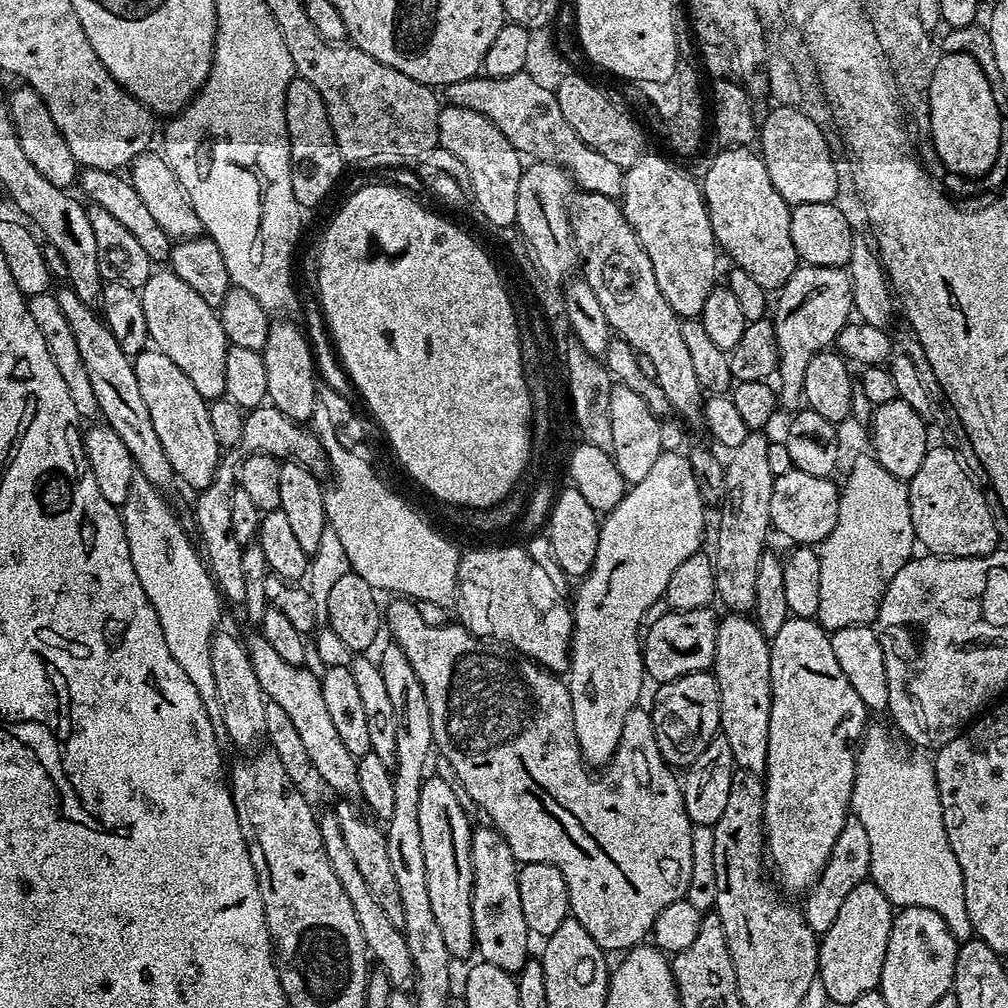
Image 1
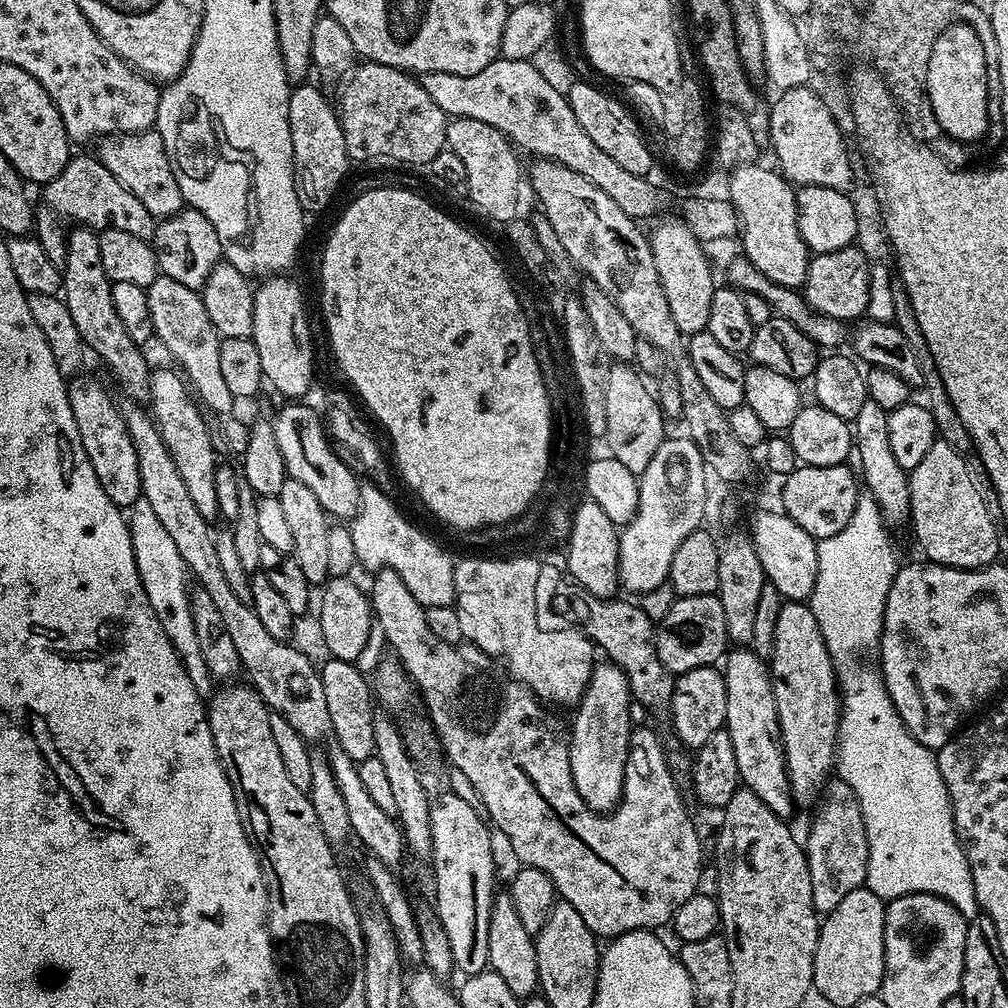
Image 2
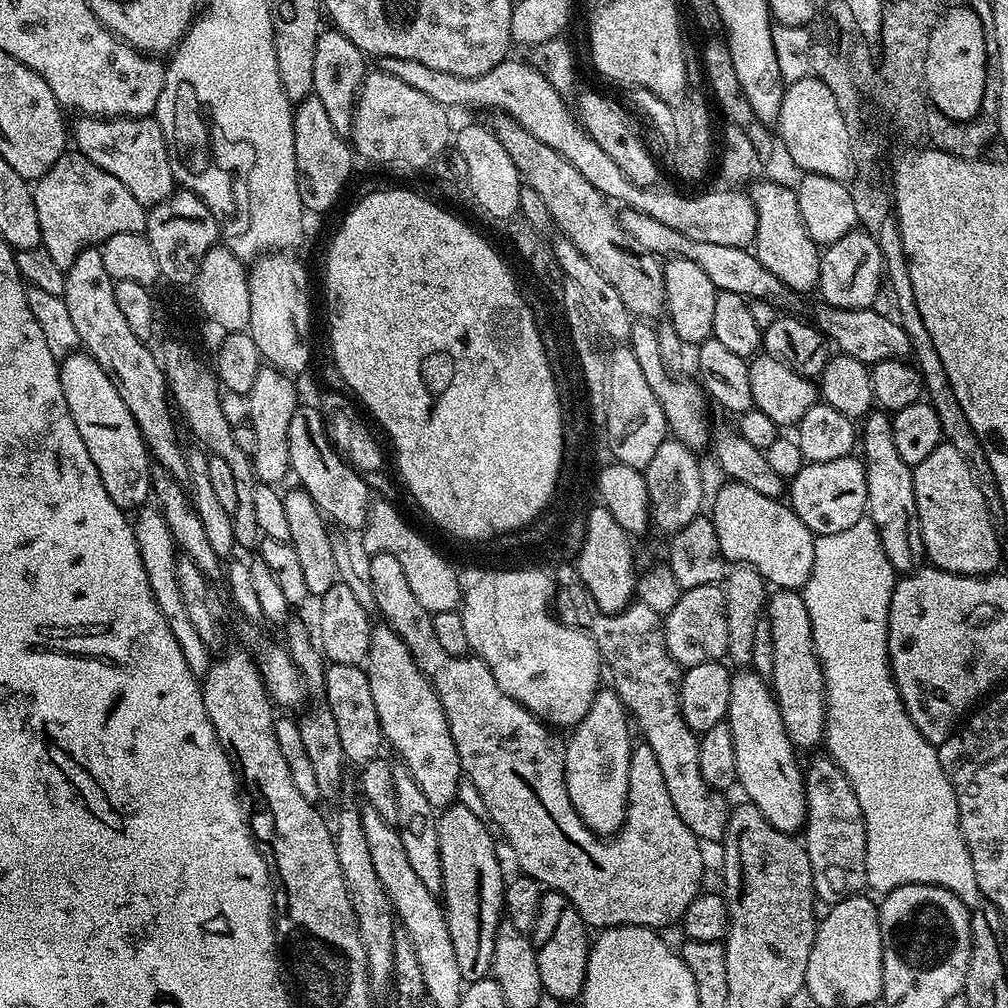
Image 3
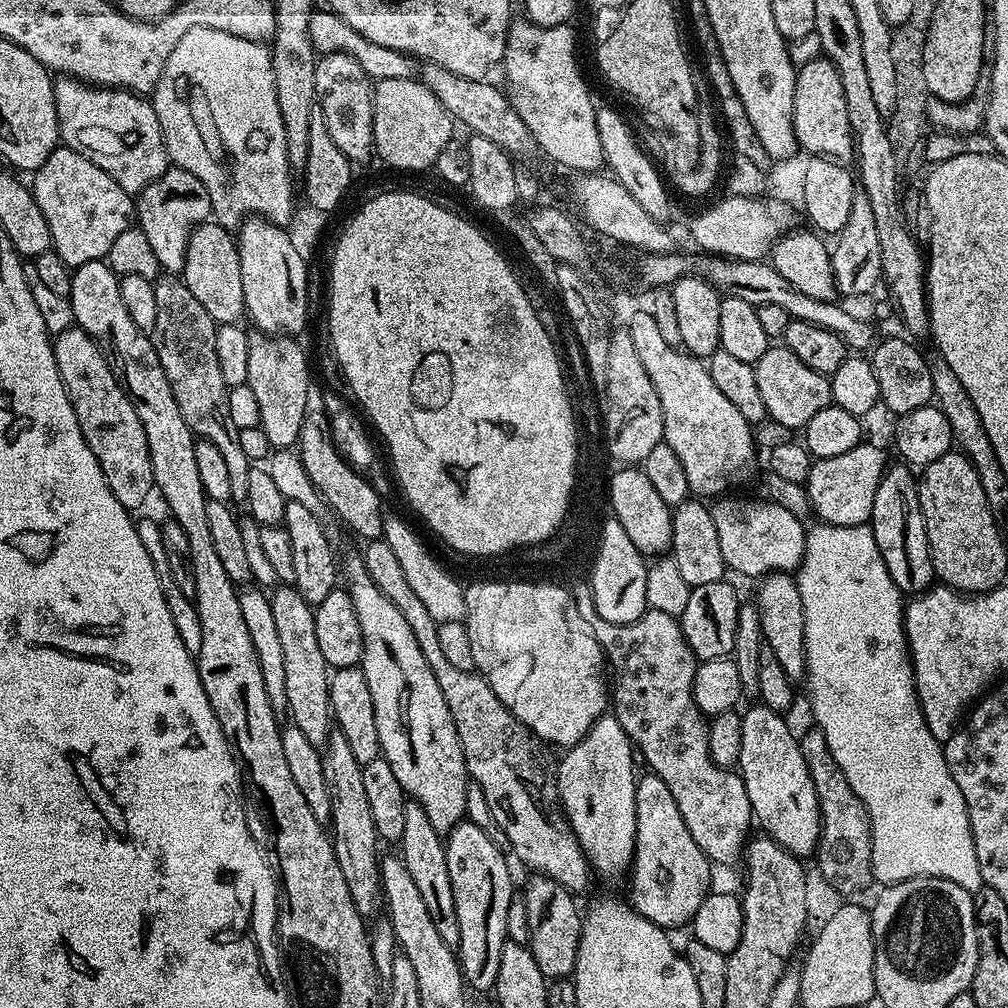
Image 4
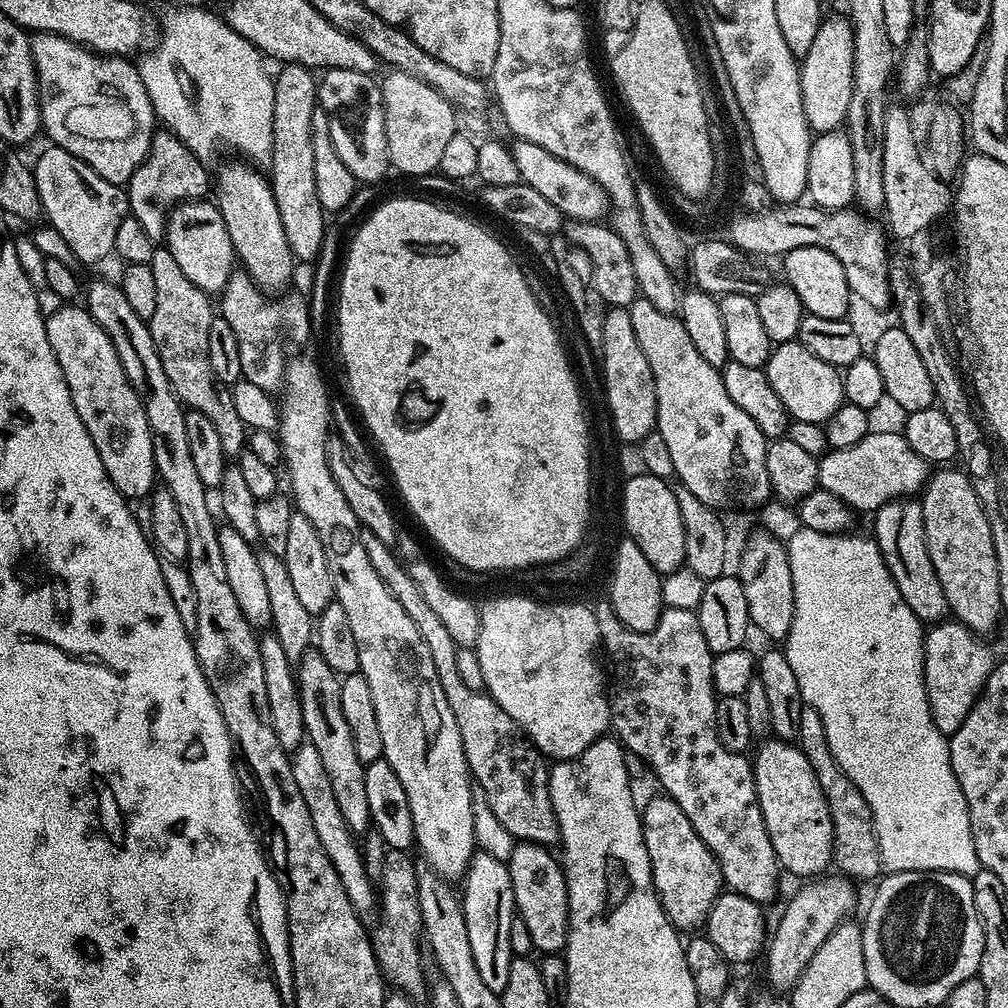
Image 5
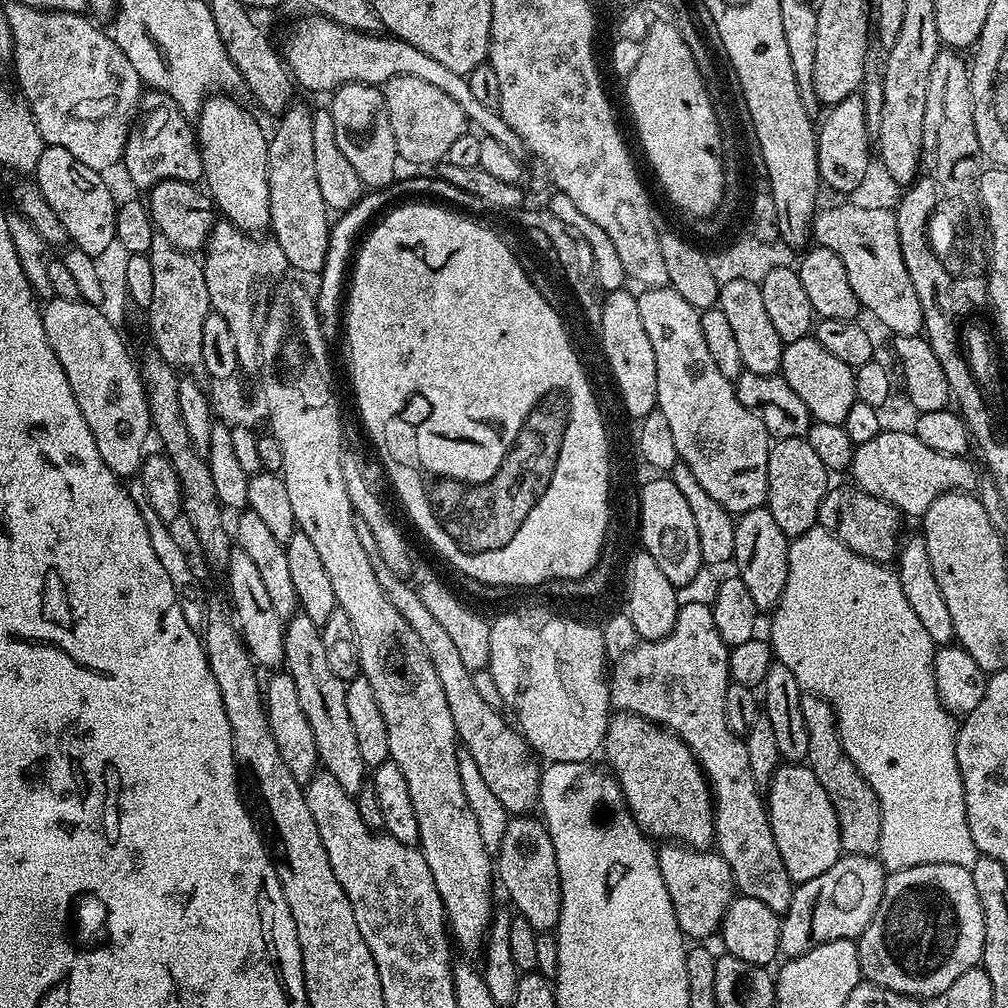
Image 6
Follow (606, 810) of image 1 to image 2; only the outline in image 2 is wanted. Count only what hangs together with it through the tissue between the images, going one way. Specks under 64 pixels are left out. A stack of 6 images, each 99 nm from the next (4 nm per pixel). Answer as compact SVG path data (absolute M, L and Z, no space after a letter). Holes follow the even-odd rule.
M382 568L373 576L376 577L370 587L370 599L379 635L381 632L388 639L389 646L396 651L395 659L418 689L422 704L428 707L426 715L432 722L439 747L448 755L449 765L470 778L474 790L478 790L478 798L482 798L482 806L486 806L488 820L494 828L496 823L495 831L508 839L519 863L542 870L554 882L557 897L578 910L582 922L590 926L597 938L615 938L639 928L656 930L659 924L667 925L678 906L697 895L700 836L695 822L688 817L688 808L668 769L668 756L659 738L648 728L633 727L620 802L607 814L596 812L582 802L574 786L565 729L564 732L560 729L559 722L536 695L525 684L512 679L475 644L451 644L434 638L430 626L426 626L424 605L406 590L406 582L394 570Z

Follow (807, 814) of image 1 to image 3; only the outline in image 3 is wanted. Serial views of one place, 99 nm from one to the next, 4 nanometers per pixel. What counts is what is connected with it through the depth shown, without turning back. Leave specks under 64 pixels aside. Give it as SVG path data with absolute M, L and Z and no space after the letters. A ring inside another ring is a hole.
M776 590L766 601L766 619L774 646L774 670L770 687L780 708L782 722L797 749L820 744L824 734L824 676L812 641L810 614L803 595L796 590Z

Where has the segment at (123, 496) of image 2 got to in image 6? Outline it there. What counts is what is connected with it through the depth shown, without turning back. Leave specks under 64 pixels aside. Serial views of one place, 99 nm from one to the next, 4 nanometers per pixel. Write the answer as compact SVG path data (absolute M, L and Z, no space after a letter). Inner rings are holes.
M52 298L42 308L44 329L54 354L58 354L58 362L62 362L62 370L66 370L66 378L70 382L70 390L74 390L74 398L82 410L82 418L86 418L86 426L90 426L94 442L98 442L98 454L102 454L102 462L106 462L106 466L110 466L112 473L118 477L135 477L146 455L144 443L148 436L150 440L152 419L148 413L148 393L144 390L144 379L140 376L137 361L132 361L119 330L100 311L97 305L86 304L81 299Z

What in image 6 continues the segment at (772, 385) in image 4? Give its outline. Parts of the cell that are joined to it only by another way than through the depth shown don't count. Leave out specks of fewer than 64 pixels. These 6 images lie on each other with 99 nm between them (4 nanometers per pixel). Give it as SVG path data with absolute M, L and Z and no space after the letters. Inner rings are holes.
M811 335L784 345L779 375L784 377L790 390L794 390L794 394L806 402L806 410L815 422L843 424L846 414L850 414L850 406L854 406L857 399L854 390L855 371L846 366L846 362L834 358L834 354L830 354L830 350L826 350L826 346L822 346Z

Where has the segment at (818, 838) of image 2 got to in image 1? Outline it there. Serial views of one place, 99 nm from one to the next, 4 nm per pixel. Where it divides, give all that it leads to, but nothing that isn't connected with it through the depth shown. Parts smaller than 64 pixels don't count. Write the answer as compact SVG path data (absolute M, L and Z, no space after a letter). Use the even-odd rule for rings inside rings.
M850 818L842 826L842 832L838 834L838 842L834 842L834 850L830 850L830 858L822 870L819 880L808 889L806 899L802 904L802 911L810 930L817 934L823 934L834 926L834 918L838 918L838 909L842 902L846 902L850 890L854 886L865 883L869 879L870 870L870 837L866 835L866 826L855 818Z

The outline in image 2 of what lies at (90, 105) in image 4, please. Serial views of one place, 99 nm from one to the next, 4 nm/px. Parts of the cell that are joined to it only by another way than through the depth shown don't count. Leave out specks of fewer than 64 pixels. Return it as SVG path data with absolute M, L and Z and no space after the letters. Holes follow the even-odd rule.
M155 130L146 132L119 132L117 136L105 136L99 141L98 158L130 190L130 194L150 210L157 218L172 216L185 207L182 194L178 190L178 182L174 178L174 170L170 166L170 158L164 149L162 138Z

